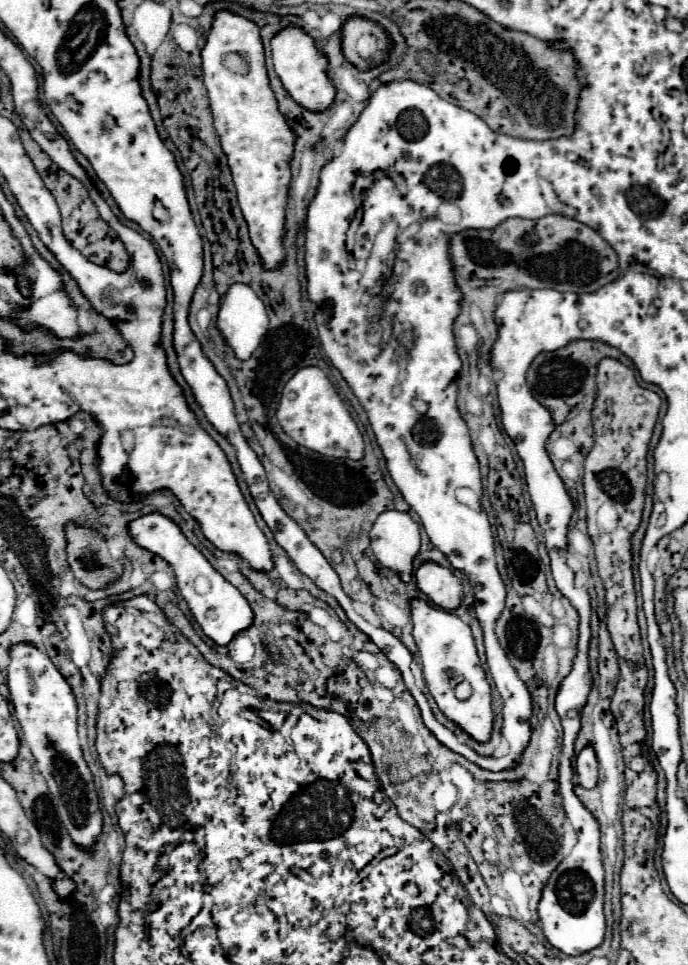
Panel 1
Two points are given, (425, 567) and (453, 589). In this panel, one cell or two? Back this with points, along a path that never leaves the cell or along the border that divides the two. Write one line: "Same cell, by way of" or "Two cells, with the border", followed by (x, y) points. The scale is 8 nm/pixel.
Same cell, by way of (441, 574)

